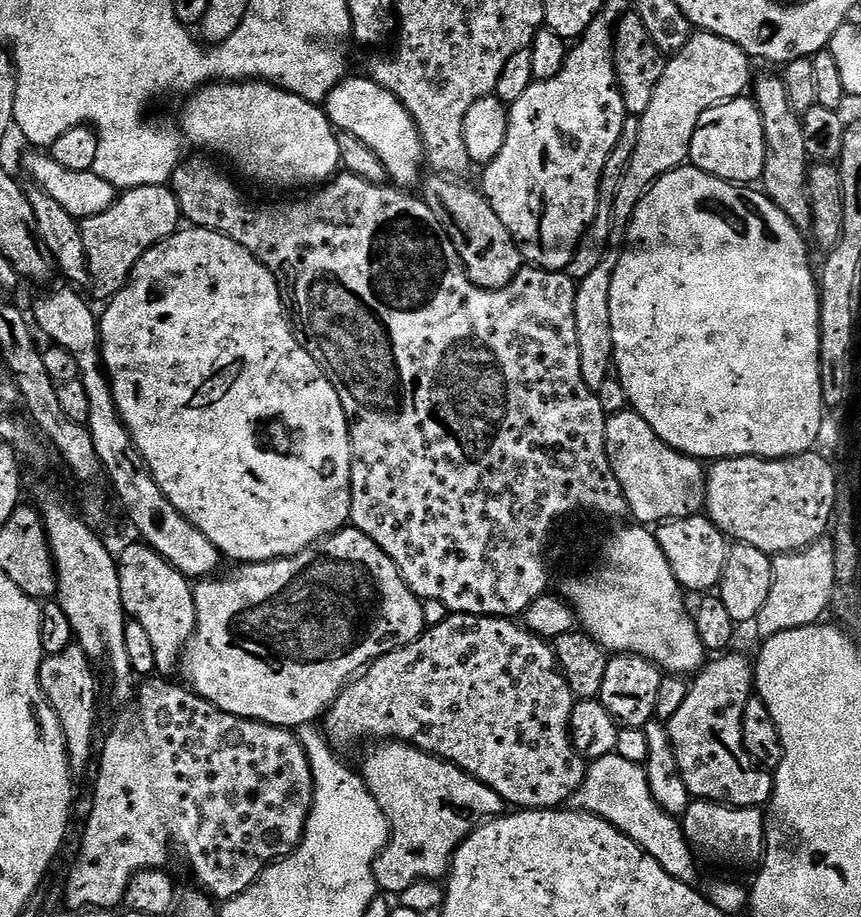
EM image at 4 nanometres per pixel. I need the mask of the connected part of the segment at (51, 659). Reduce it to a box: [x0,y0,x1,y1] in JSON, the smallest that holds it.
[40,643,98,778]

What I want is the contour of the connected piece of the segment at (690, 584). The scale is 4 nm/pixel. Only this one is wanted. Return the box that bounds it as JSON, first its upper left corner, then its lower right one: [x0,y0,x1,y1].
[654,515,730,594]

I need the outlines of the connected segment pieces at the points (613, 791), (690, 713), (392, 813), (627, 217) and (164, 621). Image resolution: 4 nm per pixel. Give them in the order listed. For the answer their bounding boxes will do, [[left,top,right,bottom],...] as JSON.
[[574,752,697,885],[666,654,774,808],[364,742,506,894],[613,30,754,249],[118,542,198,678]]

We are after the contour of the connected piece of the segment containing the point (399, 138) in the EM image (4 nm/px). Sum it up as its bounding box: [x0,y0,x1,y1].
[326,75,426,190]

